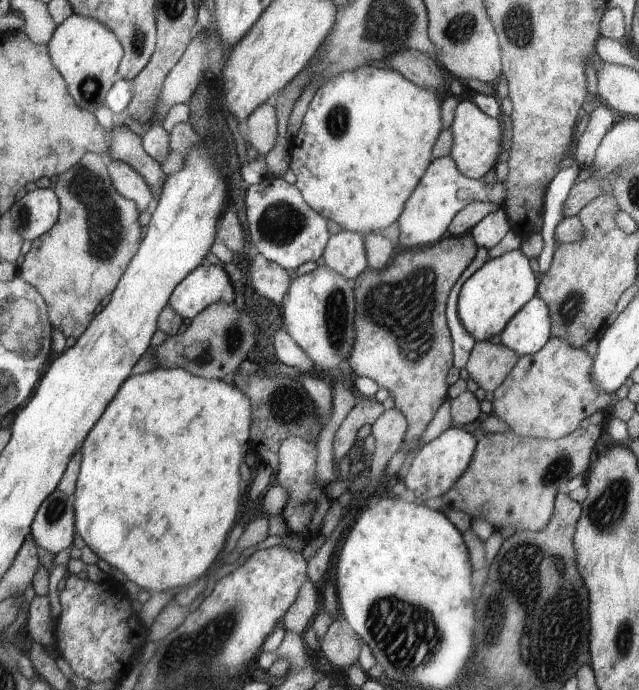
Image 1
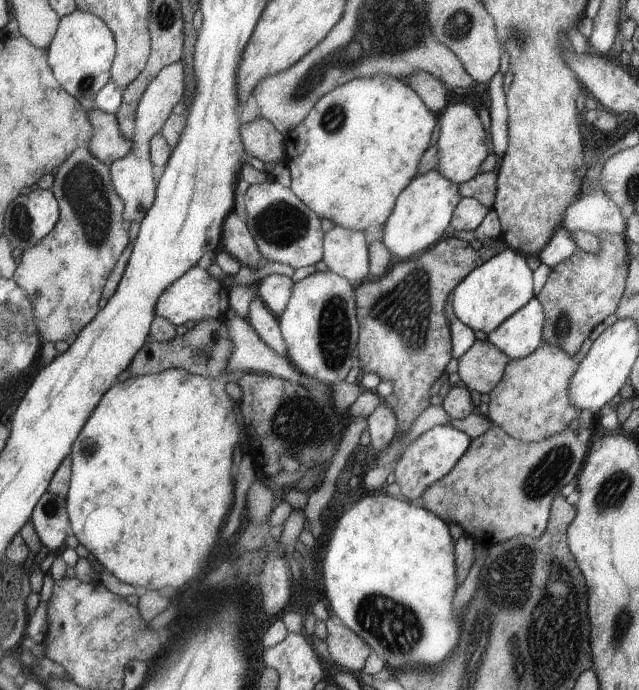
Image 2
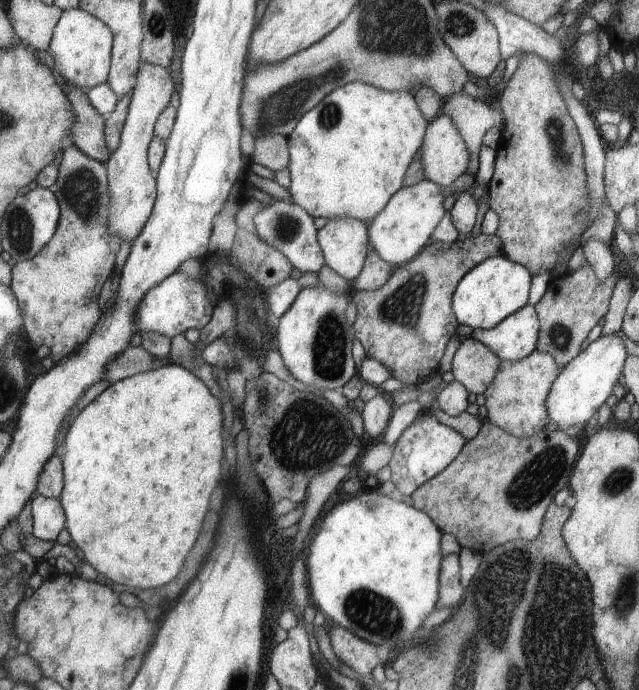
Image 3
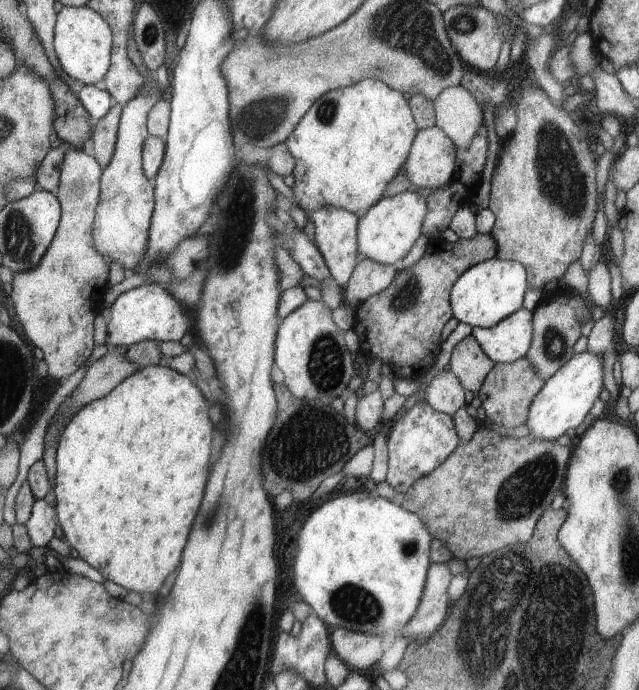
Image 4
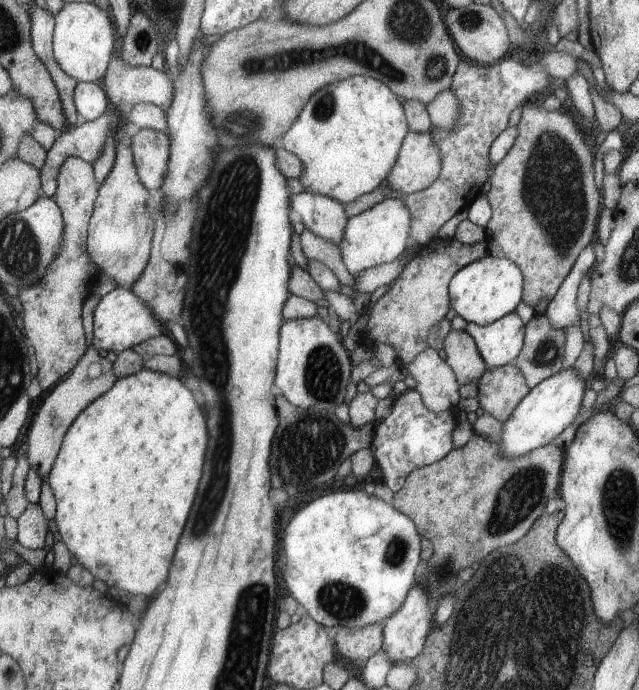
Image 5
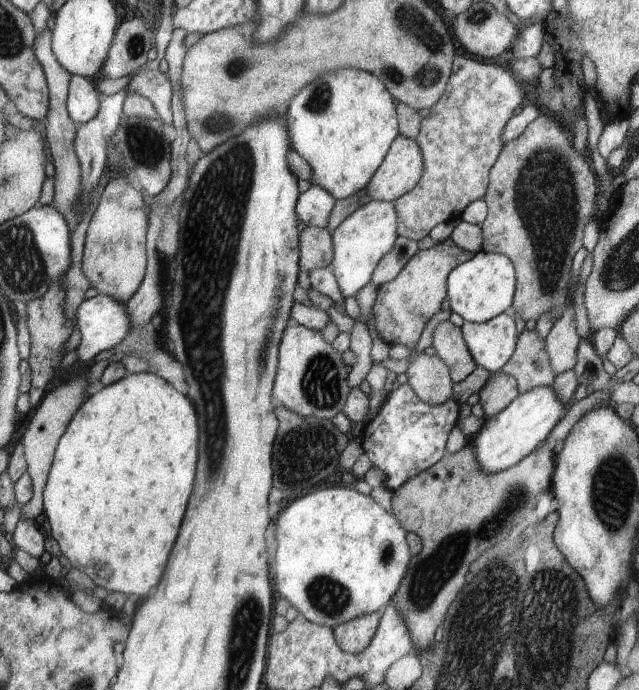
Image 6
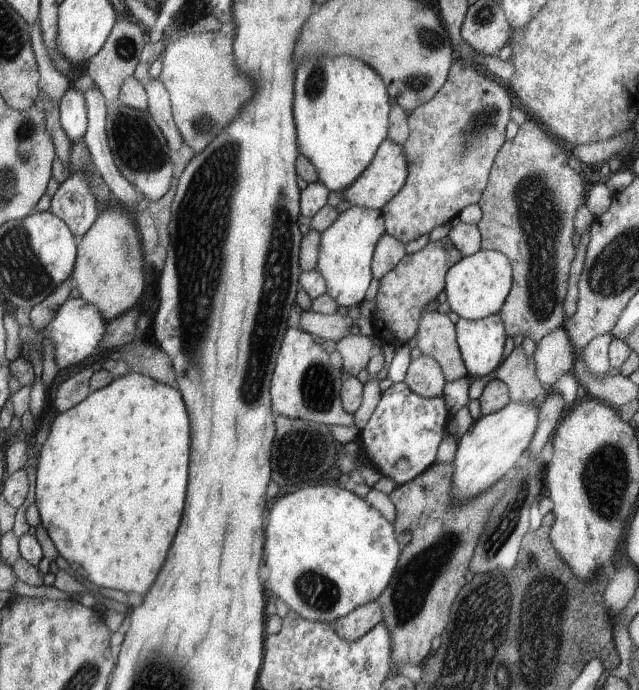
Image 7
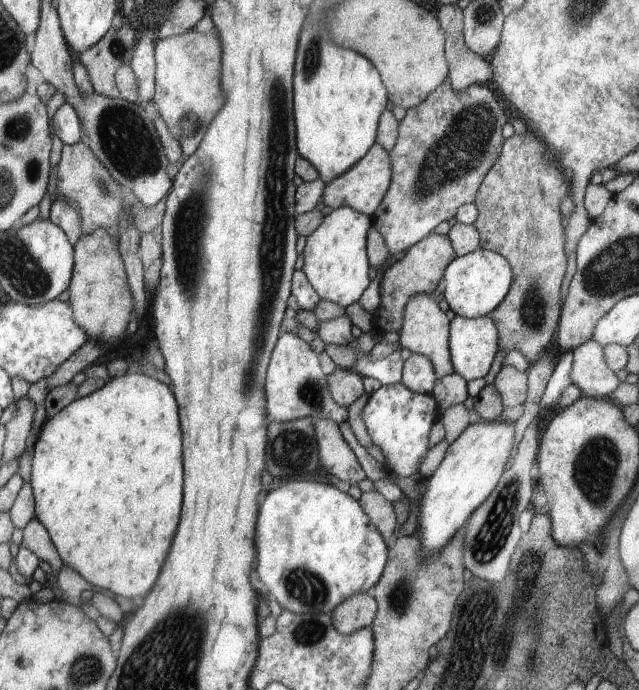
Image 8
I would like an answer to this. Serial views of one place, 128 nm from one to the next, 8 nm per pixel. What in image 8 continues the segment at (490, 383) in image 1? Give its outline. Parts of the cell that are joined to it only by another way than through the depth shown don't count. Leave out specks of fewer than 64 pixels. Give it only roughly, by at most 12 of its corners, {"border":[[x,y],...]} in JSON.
{"border":[[434,296],[403,306],[399,348],[428,357],[439,378],[454,372],[447,322]]}

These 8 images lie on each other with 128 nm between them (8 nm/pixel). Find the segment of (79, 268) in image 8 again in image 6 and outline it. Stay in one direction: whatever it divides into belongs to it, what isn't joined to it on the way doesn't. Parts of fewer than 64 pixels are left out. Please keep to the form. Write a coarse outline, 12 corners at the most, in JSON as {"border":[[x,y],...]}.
{"border":[[111,175],[84,237],[83,276],[121,304],[143,278],[147,218]]}

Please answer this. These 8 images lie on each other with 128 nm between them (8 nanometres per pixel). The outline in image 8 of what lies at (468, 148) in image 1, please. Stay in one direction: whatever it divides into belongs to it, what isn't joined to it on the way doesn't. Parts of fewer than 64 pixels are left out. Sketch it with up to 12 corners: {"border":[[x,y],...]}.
{"border":[[379,144],[323,186],[329,208],[370,216],[390,184]]}

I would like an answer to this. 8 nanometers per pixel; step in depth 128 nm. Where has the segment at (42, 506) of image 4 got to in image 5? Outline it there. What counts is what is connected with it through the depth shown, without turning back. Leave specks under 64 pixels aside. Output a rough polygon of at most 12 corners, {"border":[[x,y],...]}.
{"border":[[28,503],[16,519],[16,541],[43,548],[47,532],[41,506]]}

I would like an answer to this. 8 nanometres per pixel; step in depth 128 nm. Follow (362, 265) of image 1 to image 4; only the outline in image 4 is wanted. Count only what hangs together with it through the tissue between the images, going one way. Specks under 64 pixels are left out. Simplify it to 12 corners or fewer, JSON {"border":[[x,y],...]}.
{"border":[[303,210],[331,278],[343,289],[361,259],[352,212]]}

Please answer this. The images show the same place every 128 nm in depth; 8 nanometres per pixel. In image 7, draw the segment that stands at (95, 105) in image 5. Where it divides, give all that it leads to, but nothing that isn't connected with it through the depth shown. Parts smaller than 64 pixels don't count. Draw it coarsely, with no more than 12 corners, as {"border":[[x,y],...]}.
{"border":[[68,84],[59,100],[59,124],[74,142],[86,131],[83,93]]}

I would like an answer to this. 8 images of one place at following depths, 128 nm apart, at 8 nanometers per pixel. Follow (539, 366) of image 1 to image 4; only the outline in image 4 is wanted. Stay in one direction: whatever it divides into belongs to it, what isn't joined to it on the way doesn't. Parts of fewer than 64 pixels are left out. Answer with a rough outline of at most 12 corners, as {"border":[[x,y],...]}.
{"border":[[524,355],[494,363],[475,395],[487,422],[525,424],[545,380]]}

